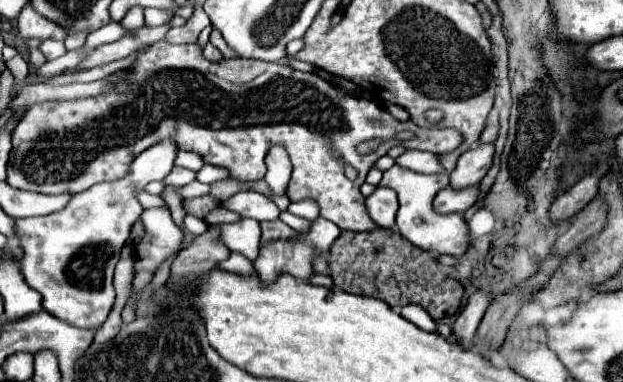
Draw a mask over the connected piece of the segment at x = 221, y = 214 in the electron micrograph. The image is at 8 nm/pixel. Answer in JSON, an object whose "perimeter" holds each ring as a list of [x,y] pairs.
{"perimeter":[[[215,207],[213,211],[209,211],[209,215],[205,217],[205,221],[207,221],[209,225],[219,225],[219,223],[237,223],[237,221],[239,221],[239,215],[237,215],[237,213],[231,213],[229,209]]]}

